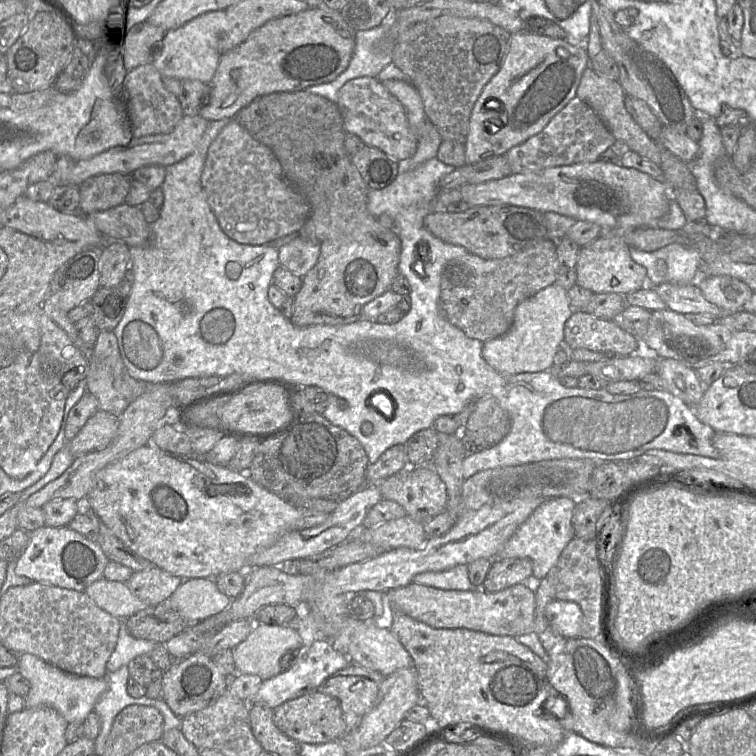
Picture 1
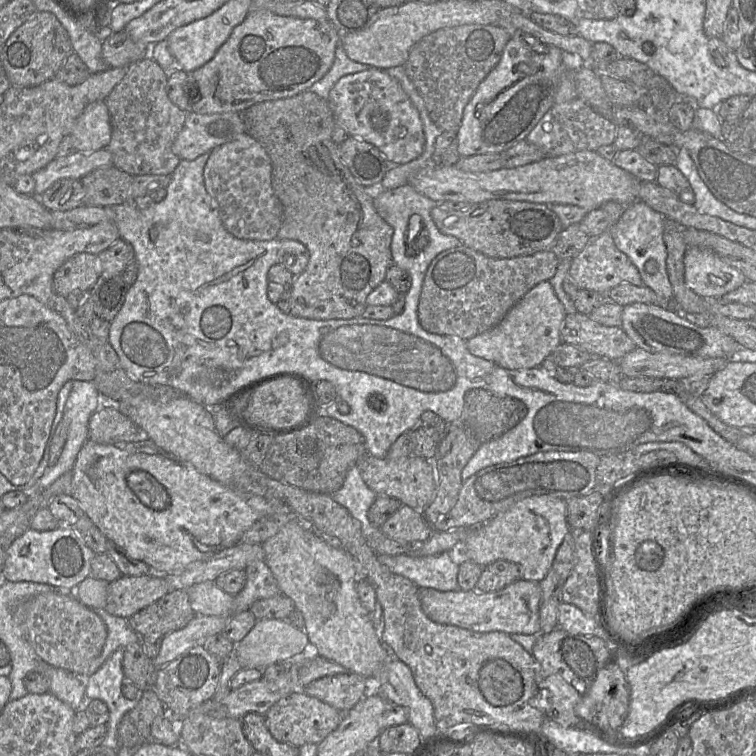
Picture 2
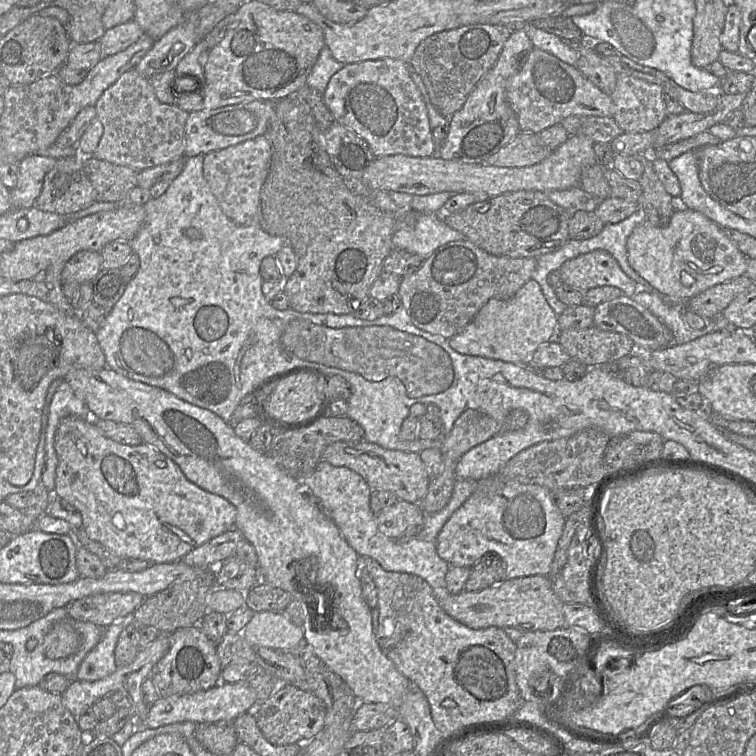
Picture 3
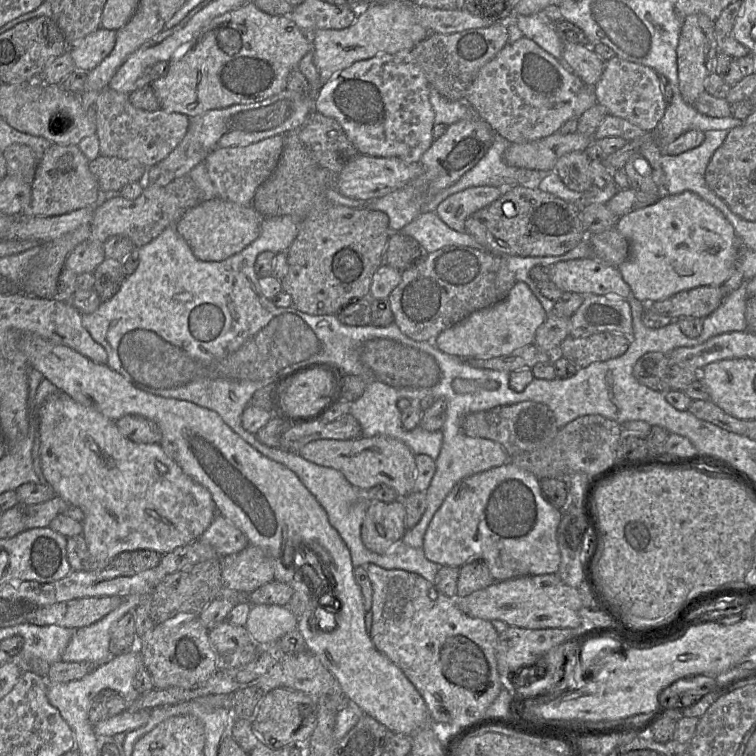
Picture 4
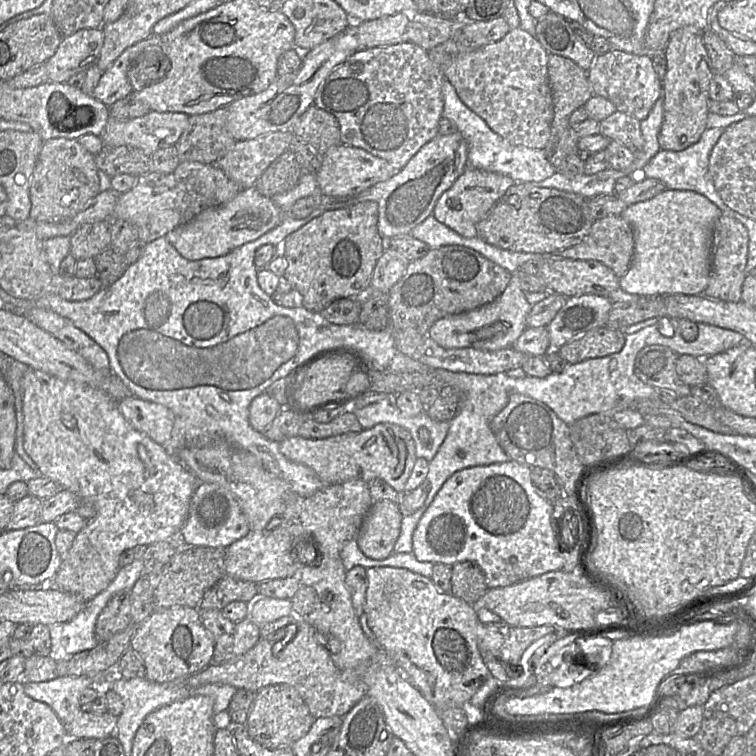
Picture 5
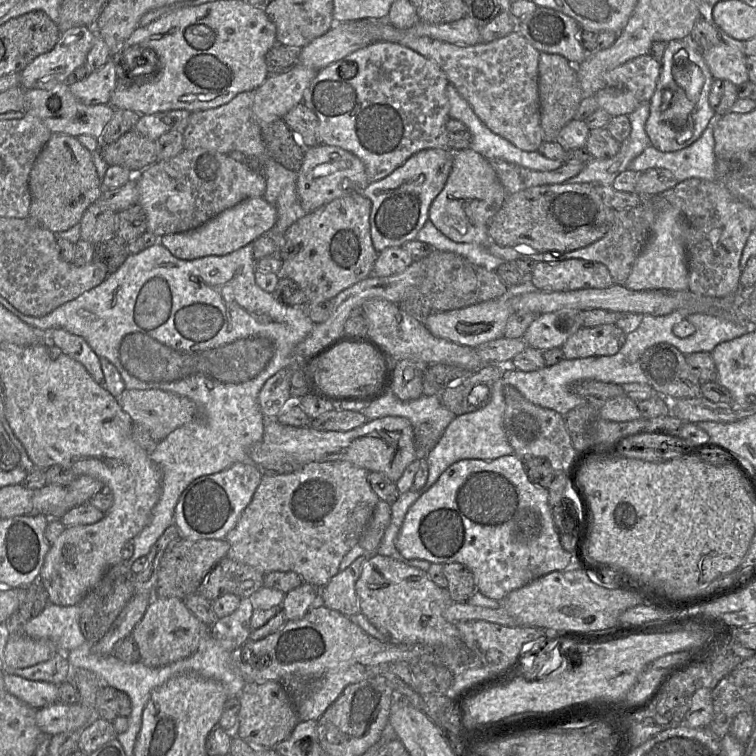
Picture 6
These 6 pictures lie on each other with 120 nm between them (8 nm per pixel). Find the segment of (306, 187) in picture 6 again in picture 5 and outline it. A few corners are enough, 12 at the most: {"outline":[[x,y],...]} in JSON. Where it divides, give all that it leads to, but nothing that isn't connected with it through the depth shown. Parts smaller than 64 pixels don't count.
{"outline":[[340,144],[314,174],[325,196],[347,197],[398,171],[363,149]]}

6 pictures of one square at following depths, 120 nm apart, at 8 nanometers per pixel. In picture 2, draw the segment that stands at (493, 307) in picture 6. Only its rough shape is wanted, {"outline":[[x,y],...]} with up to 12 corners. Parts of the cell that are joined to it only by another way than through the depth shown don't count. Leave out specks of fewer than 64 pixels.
{"outline":[[549,281],[530,289],[469,352],[539,367],[567,313]]}

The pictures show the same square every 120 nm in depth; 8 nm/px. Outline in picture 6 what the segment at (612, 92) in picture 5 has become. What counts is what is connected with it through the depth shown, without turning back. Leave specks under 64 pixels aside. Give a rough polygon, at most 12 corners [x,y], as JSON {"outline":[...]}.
{"outline":[[645,54],[606,71],[605,87],[653,96],[660,63]]}

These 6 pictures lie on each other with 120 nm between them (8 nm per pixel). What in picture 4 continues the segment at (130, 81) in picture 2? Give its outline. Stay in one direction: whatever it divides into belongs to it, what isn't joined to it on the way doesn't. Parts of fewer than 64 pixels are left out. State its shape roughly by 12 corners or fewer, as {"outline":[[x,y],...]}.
{"outline":[[99,94],[100,155],[149,168],[182,141],[185,114],[136,108],[129,94]]}

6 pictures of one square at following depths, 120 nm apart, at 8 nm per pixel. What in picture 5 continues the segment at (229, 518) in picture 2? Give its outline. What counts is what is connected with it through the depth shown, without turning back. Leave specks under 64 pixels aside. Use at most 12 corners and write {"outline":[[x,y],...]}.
{"outline":[[27,368],[23,448],[96,514],[52,584],[86,602],[172,541],[200,484],[118,401]]}

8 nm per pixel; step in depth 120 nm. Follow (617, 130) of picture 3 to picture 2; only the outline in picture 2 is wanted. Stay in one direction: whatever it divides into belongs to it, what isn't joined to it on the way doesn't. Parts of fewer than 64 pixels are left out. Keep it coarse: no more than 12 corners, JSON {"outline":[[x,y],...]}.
{"outline":[[582,99],[554,104],[525,139],[545,157],[612,145],[617,127]]}

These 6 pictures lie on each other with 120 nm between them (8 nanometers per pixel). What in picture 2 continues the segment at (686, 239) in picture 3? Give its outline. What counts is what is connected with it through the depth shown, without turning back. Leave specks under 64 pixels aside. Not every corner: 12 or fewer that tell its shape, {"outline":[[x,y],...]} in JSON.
{"outline":[[687,247],[686,286],[719,298],[747,281],[715,253]]}

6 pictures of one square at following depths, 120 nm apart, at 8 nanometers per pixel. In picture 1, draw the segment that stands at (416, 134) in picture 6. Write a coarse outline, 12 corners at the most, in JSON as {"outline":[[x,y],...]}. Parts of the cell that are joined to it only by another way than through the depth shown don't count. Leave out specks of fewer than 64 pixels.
{"outline":[[376,77],[347,81],[346,133],[397,162],[414,155],[406,111]]}

